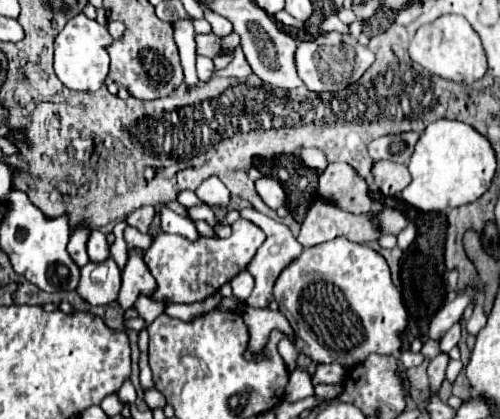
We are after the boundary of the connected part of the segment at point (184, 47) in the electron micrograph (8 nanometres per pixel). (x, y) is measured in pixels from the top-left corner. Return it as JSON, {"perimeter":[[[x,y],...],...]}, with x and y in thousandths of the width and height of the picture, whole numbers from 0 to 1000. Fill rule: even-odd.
{"perimeter":[[[362,45],[354,55],[346,55],[350,69],[350,103],[358,112],[358,131],[362,131],[362,155],[370,169],[370,193],[374,203],[390,203],[394,198],[394,174],[390,174],[390,69],[382,45]]]}

